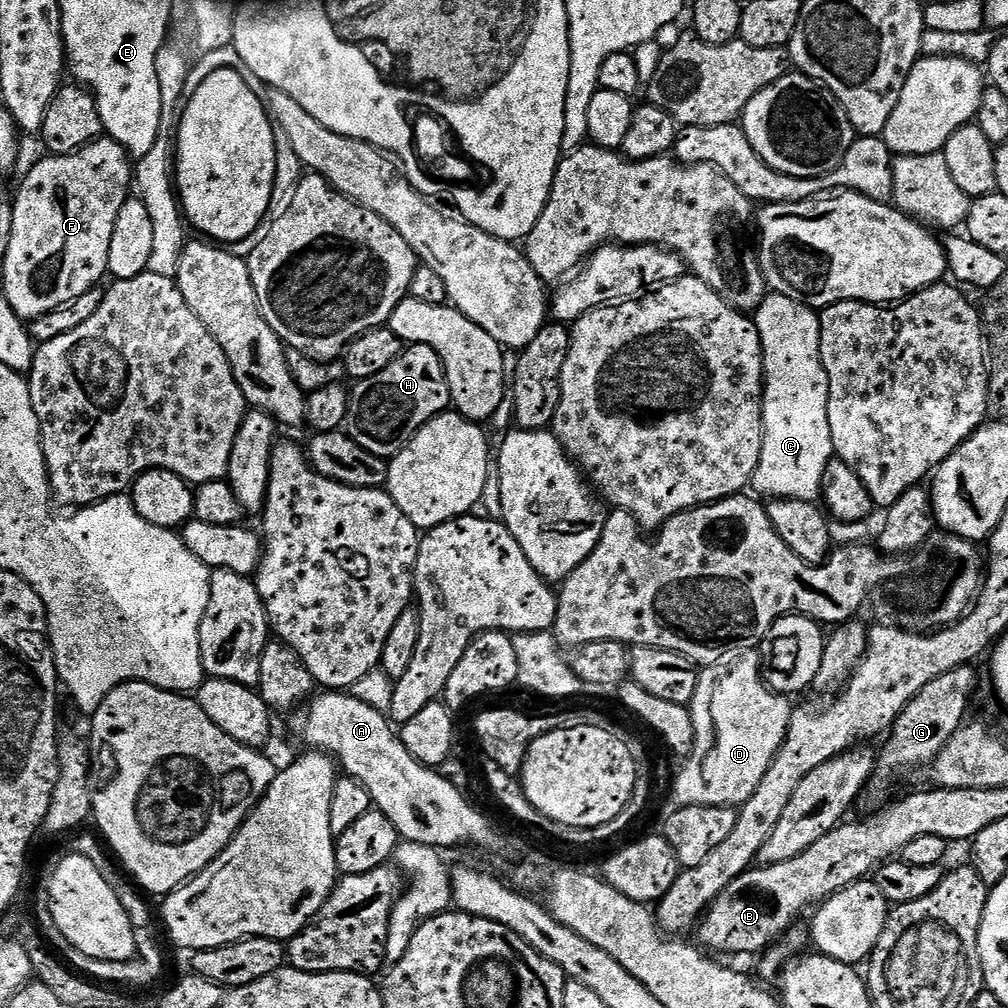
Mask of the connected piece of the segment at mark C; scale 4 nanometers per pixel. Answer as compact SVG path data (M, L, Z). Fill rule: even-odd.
M772 292L765 295L754 319L764 346L764 445L751 487L757 488L755 491L761 497L819 501L826 466L834 458L828 417L828 375L820 357L820 317L817 309Z

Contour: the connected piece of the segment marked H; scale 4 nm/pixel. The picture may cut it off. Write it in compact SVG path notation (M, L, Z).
M413 344L407 350L401 351L397 360L386 370L374 374L365 380L355 381L350 388L350 403L348 406L348 420L358 446L366 446L370 454L378 454L391 458L405 448L410 441L436 416L449 411L452 402L452 391L448 385L448 373L444 371L444 363L438 358L434 350L425 344Z

